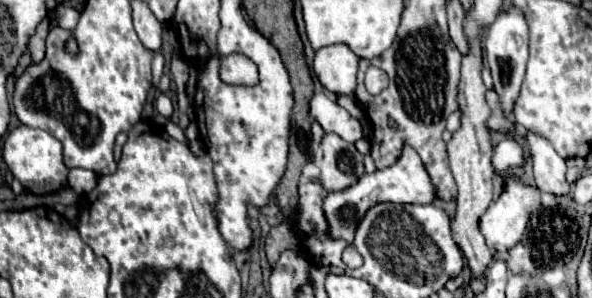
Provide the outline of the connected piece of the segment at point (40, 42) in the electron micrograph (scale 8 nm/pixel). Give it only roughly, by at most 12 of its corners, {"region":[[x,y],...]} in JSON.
{"region":[[43,19],[29,41],[33,63],[45,57],[49,19]]}

